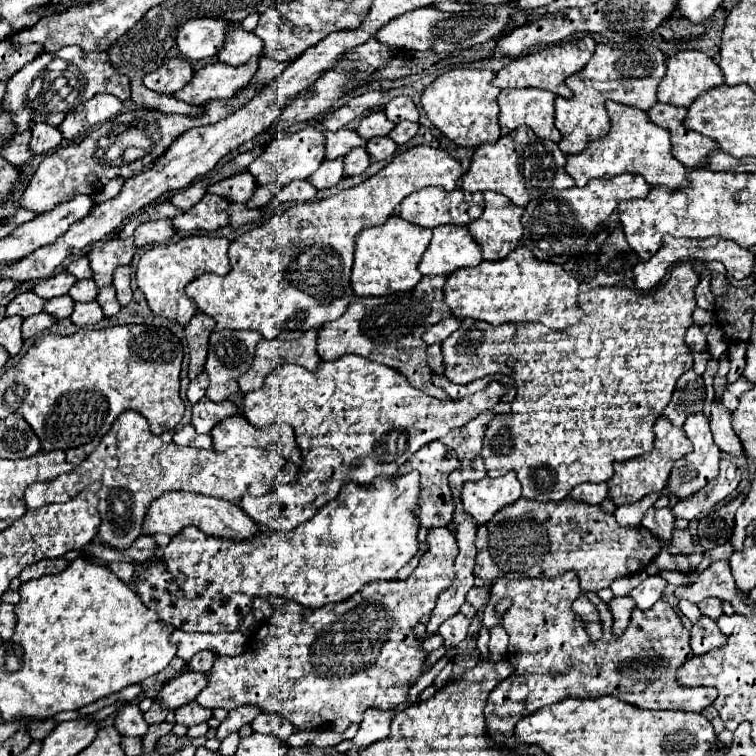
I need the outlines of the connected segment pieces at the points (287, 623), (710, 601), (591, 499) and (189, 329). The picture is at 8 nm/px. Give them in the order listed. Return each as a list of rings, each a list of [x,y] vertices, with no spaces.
[[[435,527],[429,531],[429,537],[427,537],[427,553],[421,555],[419,559],[419,565],[417,569],[407,577],[407,579],[391,579],[391,581],[385,581],[385,579],[379,579],[379,581],[371,581],[367,585],[363,585],[363,589],[359,593],[355,593],[353,597],[349,597],[347,601],[339,601],[335,605],[323,605],[323,609],[311,609],[311,607],[303,607],[295,601],[287,601],[283,597],[267,597],[267,601],[271,603],[273,607],[273,615],[269,617],[267,621],[267,629],[269,631],[255,631],[247,637],[247,649],[239,655],[239,657],[217,657],[215,663],[213,663],[213,669],[207,671],[207,687],[197,695],[197,703],[207,707],[207,709],[235,709],[239,705],[259,705],[261,711],[275,711],[279,715],[283,715],[285,719],[289,719],[297,731],[301,729],[311,729],[311,727],[323,727],[323,725],[331,725],[331,721],[339,719],[339,717],[347,717],[349,721],[353,723],[361,723],[363,721],[363,713],[369,709],[369,707],[379,707],[379,709],[395,709],[399,703],[405,703],[407,697],[409,697],[409,689],[411,685],[425,673],[425,659],[427,659],[427,651],[423,649],[423,641],[417,637],[415,633],[415,627],[421,619],[421,615],[425,613],[431,613],[431,609],[435,607],[435,601],[437,601],[437,595],[451,583],[451,577],[453,577],[453,561],[457,557],[457,541],[455,541],[455,535],[447,529],[447,527]]]
[[[707,597],[707,599],[703,599],[699,603],[699,609],[701,609],[703,615],[707,615],[707,617],[717,621],[723,615],[723,601],[719,601],[717,597]]]
[[[585,483],[585,485],[577,485],[571,493],[569,493],[571,499],[577,499],[577,501],[587,501],[591,505],[597,505],[601,503],[605,497],[607,497],[607,485],[601,483],[601,485],[595,485],[595,483]]]
[[[195,313],[191,321],[185,325],[185,335],[189,345],[189,379],[195,379],[199,371],[203,371],[207,357],[207,343],[213,327],[215,319],[207,317],[205,313]]]

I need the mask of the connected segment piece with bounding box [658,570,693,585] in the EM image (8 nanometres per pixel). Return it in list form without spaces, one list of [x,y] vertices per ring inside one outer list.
[[[662,570],[658,575],[661,575],[663,579],[667,579],[669,583],[673,583],[673,585],[691,585],[693,581],[689,581],[683,573],[677,573],[677,571],[668,571],[668,570]]]

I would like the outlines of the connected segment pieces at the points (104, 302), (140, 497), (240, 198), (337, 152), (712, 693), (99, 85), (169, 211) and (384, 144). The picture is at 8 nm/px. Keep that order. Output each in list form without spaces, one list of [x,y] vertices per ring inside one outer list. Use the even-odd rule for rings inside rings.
[[[113,285],[99,289],[97,303],[101,305],[105,317],[113,317],[113,315],[117,315],[119,309],[121,309],[121,305],[119,305],[119,301],[117,301],[117,297],[115,297],[115,289],[113,289]]]
[[[125,411],[121,417],[115,421],[111,431],[103,437],[103,441],[95,447],[93,453],[87,455],[87,459],[77,465],[71,473],[61,475],[59,479],[47,481],[47,483],[33,483],[25,491],[25,503],[27,509],[37,509],[49,503],[65,503],[71,497],[75,497],[79,491],[83,491],[87,485],[93,481],[103,481],[99,489],[99,499],[101,499],[101,529],[99,529],[99,539],[111,547],[125,549],[129,547],[135,537],[141,535],[141,523],[147,511],[147,505],[159,497],[161,493],[167,491],[193,491],[193,493],[203,493],[203,495],[213,495],[229,501],[239,501],[245,495],[265,495],[273,489],[273,481],[281,469],[285,459],[277,451],[267,451],[261,447],[231,447],[223,453],[217,453],[215,449],[195,449],[195,447],[177,447],[173,441],[163,443],[161,437],[153,435],[147,419],[137,413],[137,411]]]
[[[243,171],[243,173],[237,173],[233,177],[227,177],[219,183],[213,183],[207,187],[207,193],[213,193],[213,195],[219,195],[227,201],[237,201],[237,203],[247,203],[251,199],[251,193],[255,189],[255,179],[251,177],[249,171]]]
[[[353,129],[339,131],[323,131],[325,135],[325,159],[337,159],[347,155],[355,147],[363,147],[365,141]]]
[[[565,573],[563,577],[553,579],[499,579],[493,581],[491,599],[483,609],[483,625],[487,629],[501,625],[509,635],[509,653],[507,661],[515,667],[515,671],[503,679],[489,695],[485,717],[489,735],[495,743],[503,745],[515,729],[515,723],[521,717],[531,715],[533,711],[559,703],[563,699],[595,699],[603,695],[613,695],[625,703],[633,703],[641,709],[681,709],[681,711],[695,711],[699,713],[707,705],[711,705],[717,697],[715,687],[683,687],[675,681],[675,669],[693,657],[693,651],[689,647],[689,631],[681,625],[681,619],[671,609],[667,601],[657,601],[651,609],[641,611],[633,609],[629,625],[621,637],[615,639],[599,639],[591,641],[589,635],[583,629],[583,623],[575,617],[571,611],[571,603],[579,597],[579,577],[575,573]],[[501,599],[511,599],[513,605],[505,611],[505,615],[499,615],[495,611],[495,605]],[[639,653],[659,653],[655,659],[641,659]]]
[[[71,45],[63,47],[57,53],[41,53],[41,57],[19,69],[7,81],[7,93],[3,105],[13,113],[13,121],[19,133],[31,129],[31,123],[43,121],[49,125],[59,125],[75,105],[91,99],[97,93],[113,93],[121,101],[127,101],[131,95],[131,81],[109,63],[105,51],[87,53]]]
[[[167,201],[167,203],[157,203],[157,205],[149,205],[147,211],[143,211],[139,217],[135,217],[129,227],[137,227],[145,221],[151,221],[151,219],[173,219],[177,213],[177,209]]]
[[[373,137],[371,141],[367,141],[365,149],[369,151],[369,155],[371,155],[375,161],[383,161],[383,159],[389,159],[389,157],[395,155],[397,143],[391,141],[389,137]]]

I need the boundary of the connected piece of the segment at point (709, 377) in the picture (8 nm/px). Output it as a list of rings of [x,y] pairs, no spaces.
[[[711,355],[709,356],[709,358],[710,359],[708,361],[707,368],[706,368],[704,374],[702,375],[702,377],[704,380],[705,387],[708,390],[712,390],[713,380],[718,371],[719,363],[717,361],[714,361],[712,359]]]

